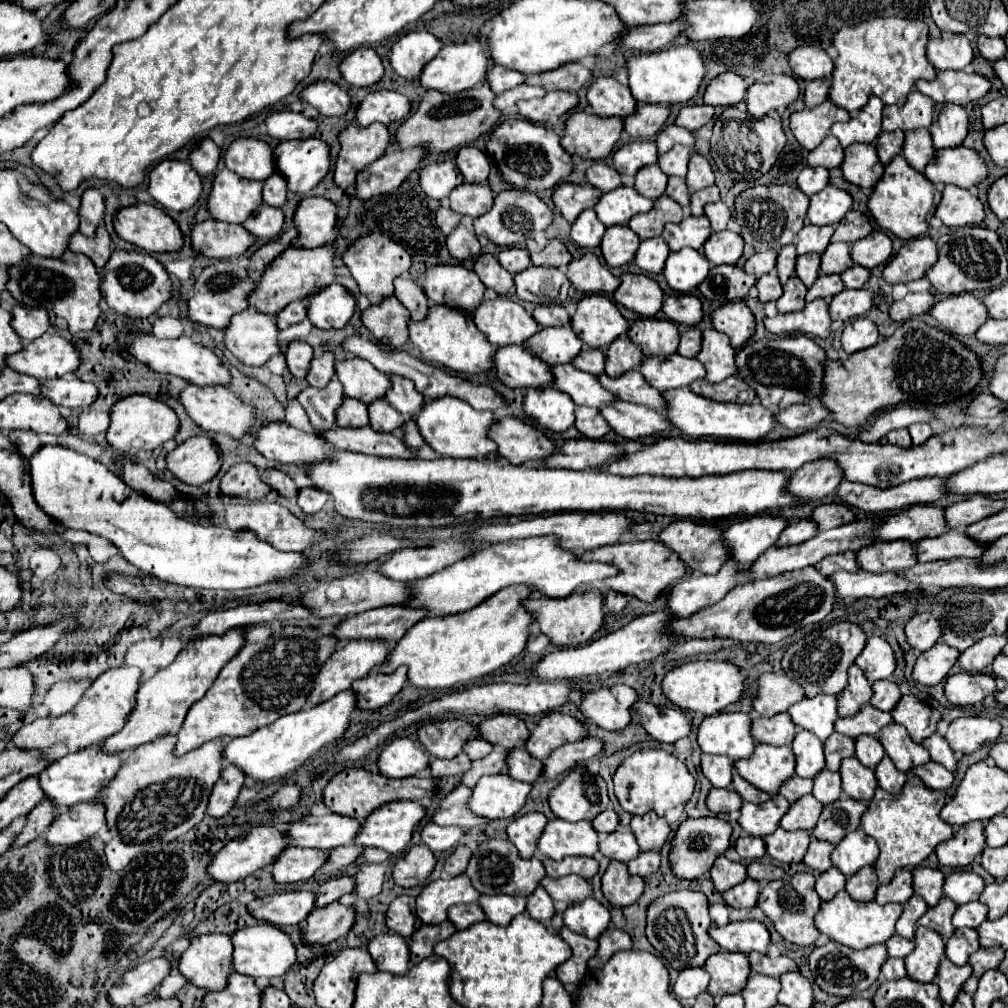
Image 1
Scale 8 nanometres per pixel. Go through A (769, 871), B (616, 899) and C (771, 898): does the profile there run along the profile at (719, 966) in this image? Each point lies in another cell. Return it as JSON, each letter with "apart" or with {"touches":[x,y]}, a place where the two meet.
{"A":"apart","B":"apart","C":"apart"}

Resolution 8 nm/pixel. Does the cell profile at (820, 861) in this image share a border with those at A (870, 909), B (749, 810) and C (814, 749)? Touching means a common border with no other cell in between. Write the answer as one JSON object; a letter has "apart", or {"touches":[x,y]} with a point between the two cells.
{"A":"apart","B":"apart","C":"apart"}

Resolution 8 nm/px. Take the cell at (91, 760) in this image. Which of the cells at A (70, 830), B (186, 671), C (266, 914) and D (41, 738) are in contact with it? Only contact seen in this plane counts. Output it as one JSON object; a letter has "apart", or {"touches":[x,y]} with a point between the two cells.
{"A":{"touches":[78,803]},"B":{"touches":[110,752]},"C":"apart","D":{"touches":[74,752]}}

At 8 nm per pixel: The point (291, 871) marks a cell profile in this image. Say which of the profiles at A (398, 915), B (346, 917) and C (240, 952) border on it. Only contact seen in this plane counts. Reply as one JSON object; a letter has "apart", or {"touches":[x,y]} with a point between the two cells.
{"A":"apart","B":"apart","C":"apart"}

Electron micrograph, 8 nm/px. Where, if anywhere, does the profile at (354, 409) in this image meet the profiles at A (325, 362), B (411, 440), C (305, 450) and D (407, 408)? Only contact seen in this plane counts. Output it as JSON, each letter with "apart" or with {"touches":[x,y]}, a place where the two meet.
{"A":"apart","B":"apart","C":"apart","D":"apart"}

